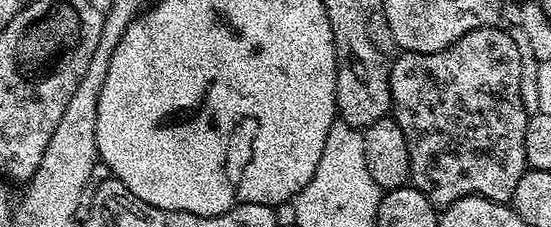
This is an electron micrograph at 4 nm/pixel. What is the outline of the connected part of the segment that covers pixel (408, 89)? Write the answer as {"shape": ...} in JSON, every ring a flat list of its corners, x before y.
{"shape":[[489,27,486,29,475,29,462,39,458,39,450,47,433,53,405,53,401,52,392,62,390,71,390,91,392,92,391,116,396,118,398,127,402,127,402,135,406,135,406,147,410,151,410,171,412,172,411,184,438,211,443,211,463,197,478,195,491,201,511,202,514,195,514,187,518,187,518,179,522,179,524,170,528,164,526,159,526,123,530,111,522,103,520,98,520,80,522,79,522,59,518,55,518,43,514,43,511,32,506,28]]}

